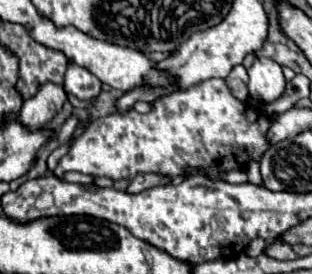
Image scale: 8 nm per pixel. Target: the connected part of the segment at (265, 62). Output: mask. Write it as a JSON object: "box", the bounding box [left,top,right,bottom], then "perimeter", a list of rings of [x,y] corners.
{"box":[248,57,286,103],"perimeter":[[[256,57],[256,61],[248,69],[248,77],[250,77],[248,81],[250,97],[270,103],[284,95],[286,79],[284,79],[282,67],[276,61],[268,57]]]}

